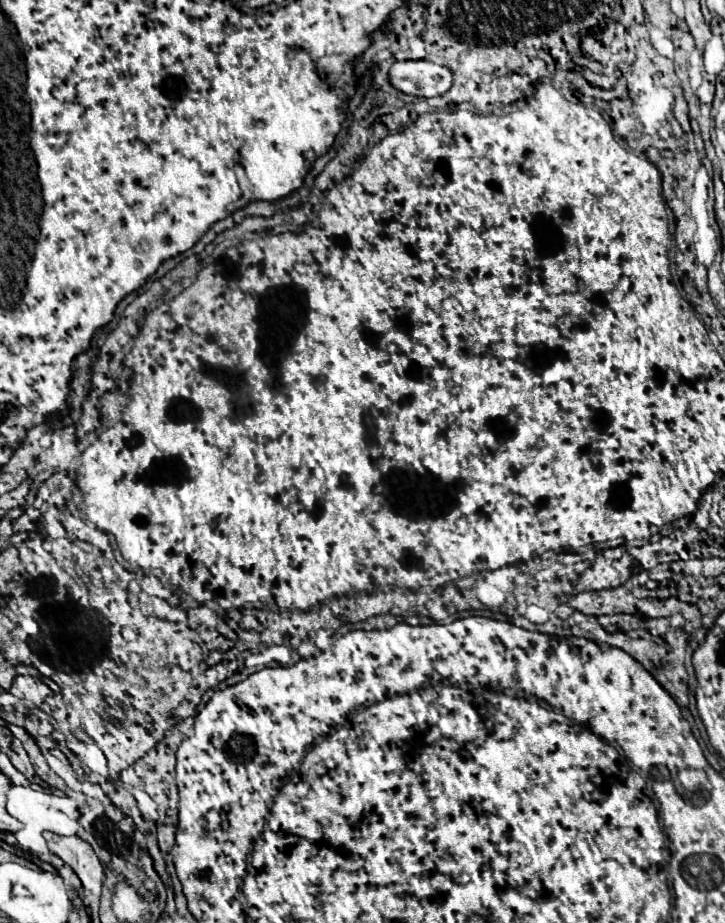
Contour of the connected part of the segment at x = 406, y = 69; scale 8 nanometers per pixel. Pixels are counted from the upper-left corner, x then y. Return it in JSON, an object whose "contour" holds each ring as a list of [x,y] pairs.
{"contour":[[[428,59],[396,61],[390,69],[390,79],[396,89],[416,97],[438,97],[452,87],[452,71]]]}

